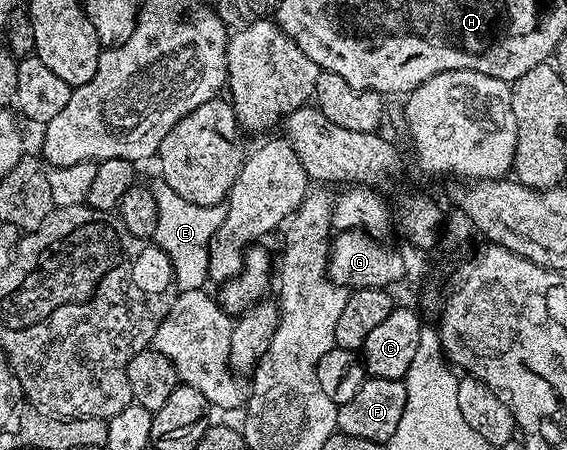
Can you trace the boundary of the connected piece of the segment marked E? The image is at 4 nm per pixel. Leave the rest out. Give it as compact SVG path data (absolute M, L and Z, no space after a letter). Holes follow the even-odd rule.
M160 183L153 190L156 197L158 224L153 242L168 256L174 270L174 286L178 291L203 290L210 279L208 261L210 245L214 235L226 216L223 204L216 206L200 206L180 197L170 186ZM158 186L158 187L157 187Z

